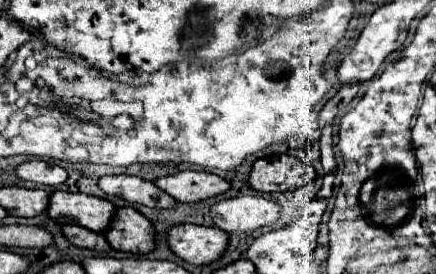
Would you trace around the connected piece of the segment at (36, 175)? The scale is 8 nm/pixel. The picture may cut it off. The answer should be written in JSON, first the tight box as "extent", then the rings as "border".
{"extent":[16,159,68,187],"border":[[[32,159],[32,161],[26,161],[16,167],[16,177],[22,181],[34,181],[40,185],[56,187],[66,181],[68,173],[60,165],[52,167],[50,163],[42,161],[42,159]]]}

